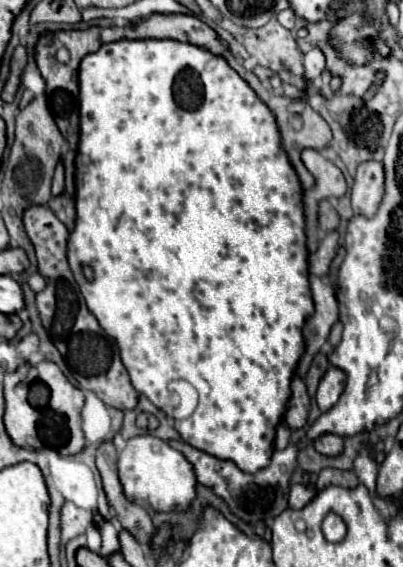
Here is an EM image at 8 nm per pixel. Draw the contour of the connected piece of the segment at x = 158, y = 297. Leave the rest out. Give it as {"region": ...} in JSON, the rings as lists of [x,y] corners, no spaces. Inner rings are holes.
{"region":[[[150,39],[150,41],[116,41],[116,43],[106,43],[102,45],[96,53],[90,53],[82,59],[80,68],[78,71],[78,84],[79,84],[79,118],[80,118],[80,133],[78,143],[78,157],[76,157],[76,227],[74,231],[70,233],[70,239],[68,239],[68,261],[70,261],[70,269],[74,273],[74,279],[80,287],[80,293],[82,297],[86,299],[86,305],[88,309],[94,313],[94,317],[98,319],[98,323],[102,325],[102,329],[116,341],[118,349],[120,349],[120,357],[122,357],[122,363],[126,365],[128,373],[130,373],[130,379],[132,379],[132,385],[138,393],[146,395],[158,409],[166,411],[168,417],[172,417],[172,409],[178,405],[178,399],[174,397],[174,393],[168,389],[168,383],[170,381],[176,381],[176,379],[186,379],[188,383],[194,385],[194,389],[198,391],[200,395],[200,401],[198,401],[198,407],[196,411],[188,417],[188,419],[180,419],[180,421],[174,421],[174,427],[176,431],[180,433],[180,437],[208,453],[208,455],[214,455],[222,461],[232,461],[238,465],[238,469],[246,471],[246,473],[256,473],[258,469],[264,469],[270,465],[270,457],[274,453],[274,437],[276,437],[276,427],[278,423],[282,421],[286,409],[288,409],[288,401],[290,401],[290,381],[294,377],[294,371],[298,367],[298,361],[300,357],[304,355],[304,349],[306,349],[306,339],[304,339],[304,323],[306,319],[314,313],[314,299],[312,299],[312,293],[310,293],[310,283],[308,283],[308,249],[306,249],[306,231],[304,231],[304,203],[302,203],[302,187],[300,187],[300,179],[294,171],[294,167],[288,163],[288,157],[284,153],[284,149],[280,147],[280,135],[278,135],[278,127],[276,127],[276,119],[272,117],[270,109],[258,99],[258,95],[250,89],[250,85],[246,85],[246,81],[218,55],[212,55],[210,51],[202,49],[202,47],[196,47],[196,45],[190,45],[190,43],[180,43],[180,41],[172,41],[172,39]],[[82,265],[90,265],[90,269],[94,271],[94,281],[86,281],[84,273],[82,273]]]}

